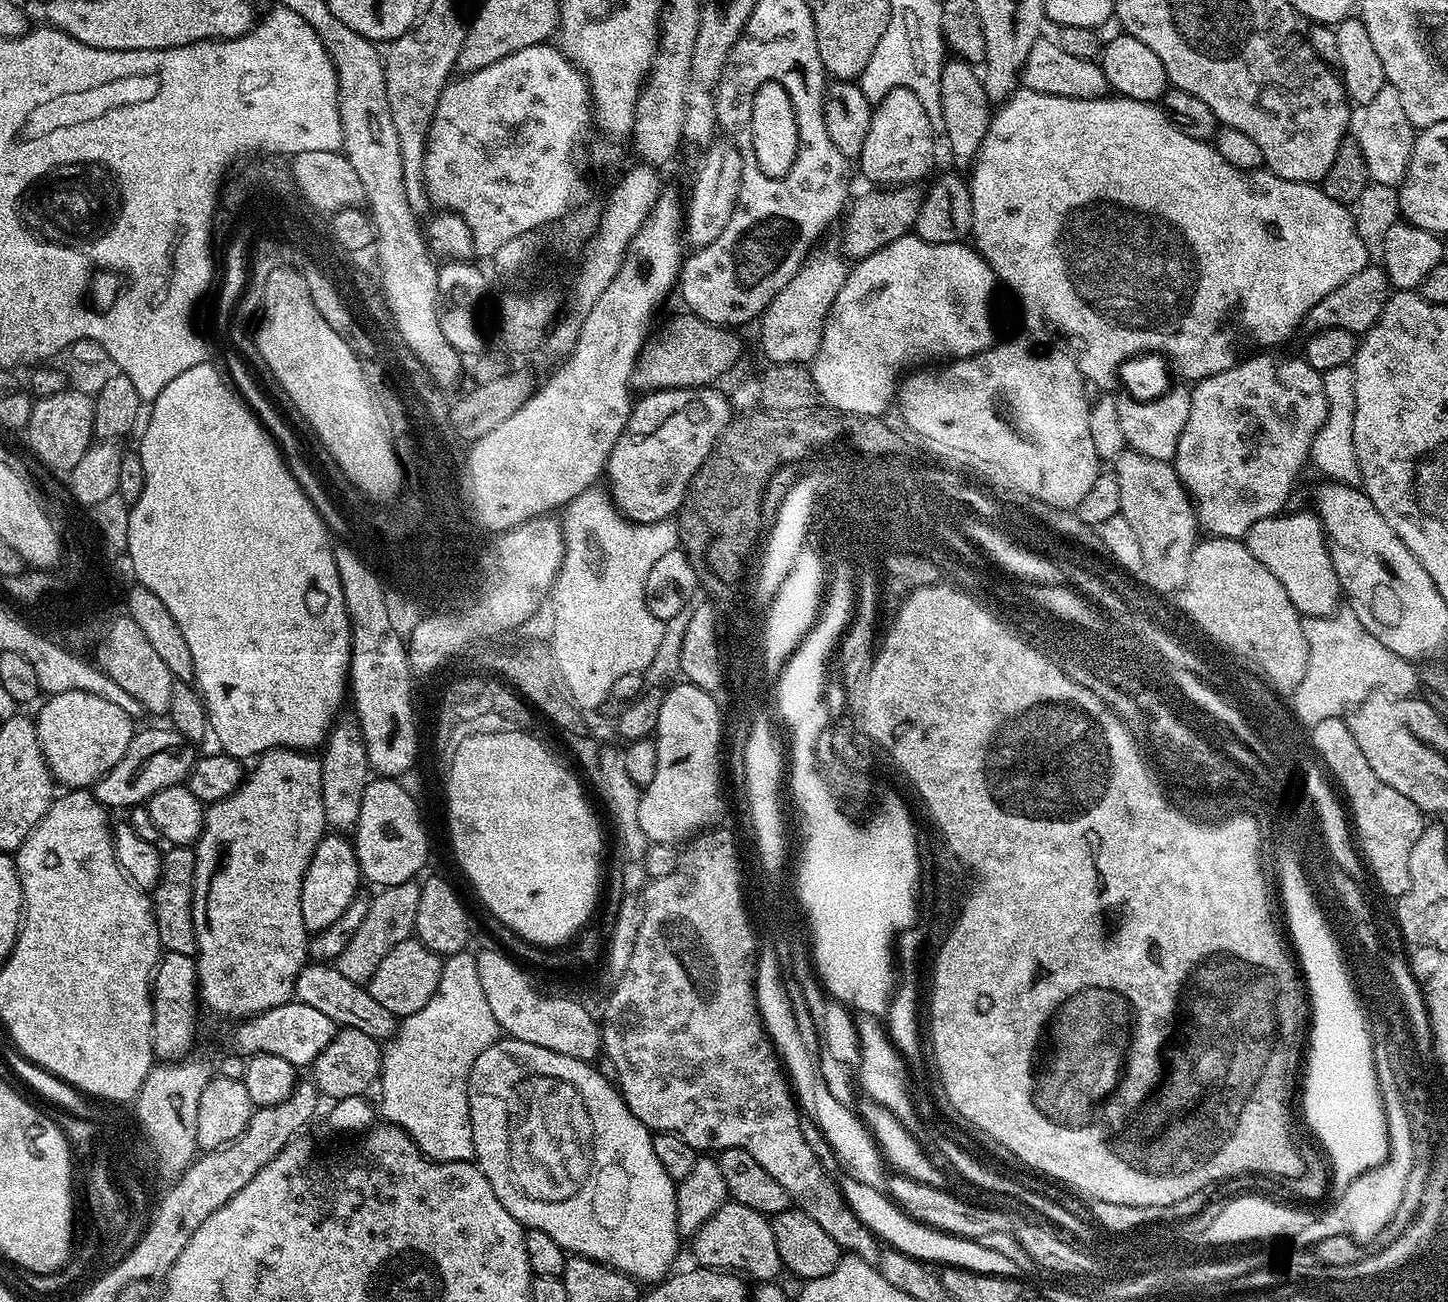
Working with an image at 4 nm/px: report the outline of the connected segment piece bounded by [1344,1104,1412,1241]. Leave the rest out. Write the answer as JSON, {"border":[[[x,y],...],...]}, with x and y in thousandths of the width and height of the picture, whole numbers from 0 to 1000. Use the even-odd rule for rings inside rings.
{"border":[[[961,848],[961,865],[959,867],[958,891],[956,894],[941,902],[939,909],[936,909],[936,912],[933,912],[933,916],[928,919],[928,928],[931,928],[931,931],[934,931],[934,937],[931,937],[931,934],[928,934],[928,943],[931,943],[931,946],[934,946],[932,950],[934,952],[936,949],[941,949],[943,953],[950,950],[965,929],[965,925],[968,922],[970,913],[970,903],[974,902],[972,899],[972,891],[975,891],[975,879],[972,879],[972,866],[970,866],[970,863],[972,863],[972,860],[970,860],[970,854],[967,854],[967,851],[964,851],[964,848]],[[936,931],[942,931],[942,934],[939,934],[939,937],[936,937]]]}

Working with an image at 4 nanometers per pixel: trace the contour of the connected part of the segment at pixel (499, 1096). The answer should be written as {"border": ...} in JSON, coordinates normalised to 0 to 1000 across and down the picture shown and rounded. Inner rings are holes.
{"border":[[[345,797],[343,798],[343,801],[339,802],[338,805],[333,806],[333,810],[330,810],[330,816],[327,816],[327,819],[326,820],[325,842],[326,876],[327,877],[327,883],[329,884],[327,892],[333,899],[333,902],[336,902],[338,911],[341,911],[341,917],[344,917],[344,923],[347,923],[347,926],[349,926],[349,929],[352,929],[352,932],[358,939],[362,941],[363,944],[368,943],[369,945],[374,945],[374,948],[380,948],[380,951],[383,951],[383,954],[385,954],[385,957],[388,957],[390,962],[404,965],[408,968],[420,971],[422,974],[426,974],[428,977],[432,977],[432,978],[436,981],[437,983],[444,985],[445,987],[452,987],[462,979],[463,975],[461,975],[461,973],[466,969],[467,961],[469,960],[470,955],[471,955],[470,943],[467,941],[467,909],[463,905],[463,902],[460,902],[460,899],[457,899],[457,892],[454,892],[454,886],[452,886],[451,870],[443,860],[438,859],[438,856],[434,852],[431,843],[428,840],[427,835],[423,830],[416,827],[414,824],[413,820],[407,816],[407,815],[400,814],[399,813],[391,813],[391,810],[383,810],[383,806],[377,806],[374,803],[366,803],[366,800],[360,800],[360,799],[354,799],[353,797]]]}

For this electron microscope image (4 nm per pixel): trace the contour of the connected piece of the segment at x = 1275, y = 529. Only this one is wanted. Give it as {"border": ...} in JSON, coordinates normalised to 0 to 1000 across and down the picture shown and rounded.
{"border":[[[908,392],[892,393],[866,401],[860,412],[862,422],[885,447],[885,453],[891,456],[891,462],[894,462],[898,474],[919,473],[926,466],[927,455],[916,414]]]}

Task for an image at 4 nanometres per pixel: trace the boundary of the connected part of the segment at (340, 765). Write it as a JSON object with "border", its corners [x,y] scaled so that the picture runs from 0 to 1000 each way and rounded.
{"border":[[[233,552],[222,572],[223,578],[224,581],[220,581],[222,588],[222,622],[225,625],[227,636],[232,641],[245,640],[250,618],[250,610],[252,609],[256,598],[253,573],[249,557],[245,552]]]}

